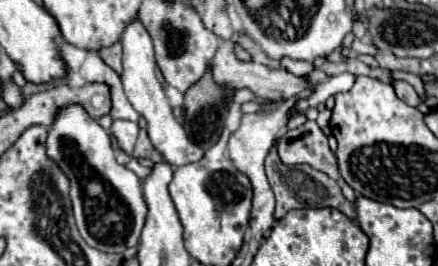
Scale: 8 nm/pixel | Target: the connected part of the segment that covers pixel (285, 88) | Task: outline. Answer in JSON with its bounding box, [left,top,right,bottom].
[209,40,307,100]

